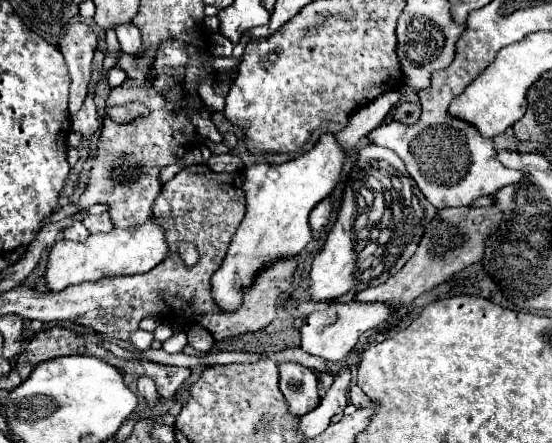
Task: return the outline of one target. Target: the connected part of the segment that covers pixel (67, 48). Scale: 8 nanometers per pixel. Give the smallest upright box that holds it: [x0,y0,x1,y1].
[58,23,96,115]

